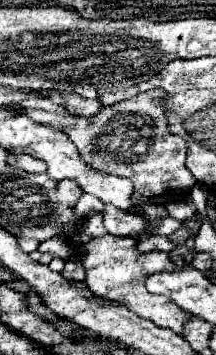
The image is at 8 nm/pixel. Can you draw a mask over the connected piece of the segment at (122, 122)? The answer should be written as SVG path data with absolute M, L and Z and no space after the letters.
M162 90L142 92L126 102L104 106L92 120L70 116L70 114L50 114L44 110L16 108L28 118L58 128L68 134L82 154L82 160L106 174L118 174L134 180L134 202L142 202L154 196L170 196L178 192L188 192L196 180L186 170L186 142L180 136L166 132L166 96Z

